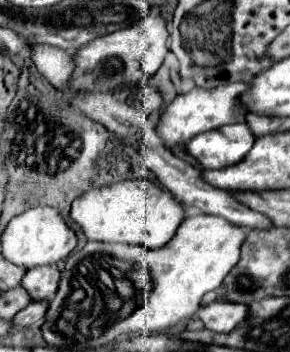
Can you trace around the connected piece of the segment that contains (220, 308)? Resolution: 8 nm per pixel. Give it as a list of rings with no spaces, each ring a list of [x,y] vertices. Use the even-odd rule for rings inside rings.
[[[216,300],[198,310],[198,318],[202,320],[204,328],[214,332],[228,332],[232,330],[240,320],[246,318],[246,306],[226,300]]]

